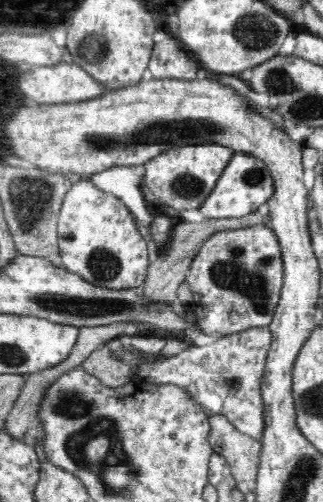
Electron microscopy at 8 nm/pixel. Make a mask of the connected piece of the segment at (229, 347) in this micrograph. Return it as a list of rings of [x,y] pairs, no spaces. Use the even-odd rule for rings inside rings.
[[[269,326],[250,328],[228,334],[223,339],[203,340],[199,346],[188,347],[186,351],[163,357],[157,353],[132,352],[112,349],[114,357],[127,365],[139,363],[136,379],[156,383],[169,383],[188,389],[196,403],[199,403],[208,417],[226,415],[228,422],[241,433],[262,441],[264,433],[264,401],[261,397],[261,382],[266,366],[266,357],[272,343]]]

